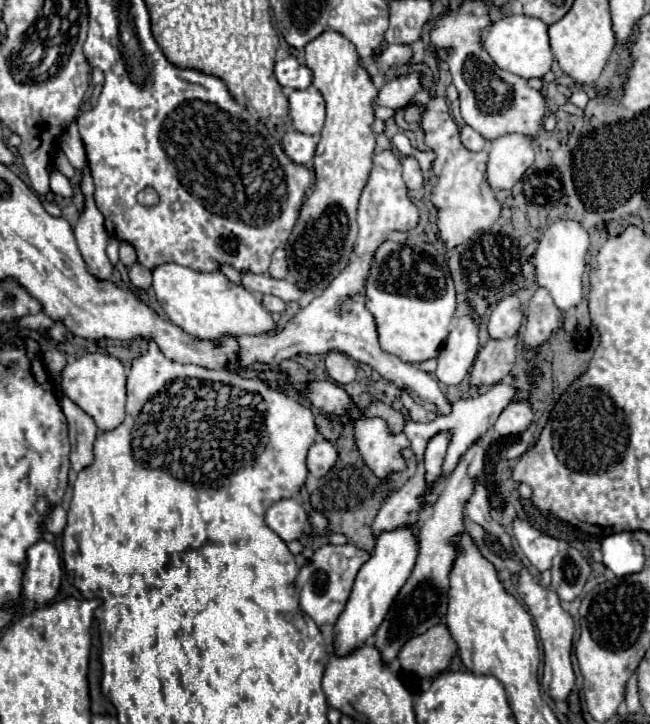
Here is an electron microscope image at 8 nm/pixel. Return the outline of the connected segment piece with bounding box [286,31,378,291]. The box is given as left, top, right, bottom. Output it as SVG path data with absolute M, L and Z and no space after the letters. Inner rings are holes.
M324 31L314 41L310 41L306 45L304 63L314 73L312 85L322 93L326 101L326 123L324 123L322 137L314 153L316 187L300 211L300 217L294 225L286 251L288 251L288 263L290 263L290 277L294 277L294 283L304 291L308 289L320 291L348 265L352 245L358 233L356 207L358 207L360 191L364 189L364 183L368 181L368 171L372 169L372 153L374 153L372 121L374 121L374 101L378 97L378 87L372 83L370 75L364 71L360 57L356 53L356 47L338 31Z

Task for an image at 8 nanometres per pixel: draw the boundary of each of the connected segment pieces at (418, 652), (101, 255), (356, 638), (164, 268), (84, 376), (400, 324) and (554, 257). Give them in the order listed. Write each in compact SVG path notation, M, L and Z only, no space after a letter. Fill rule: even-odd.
M444 625L430 627L426 633L412 637L398 653L402 669L420 677L436 677L442 673L456 653L454 639Z
M88 167L82 173L82 193L86 197L86 207L84 213L80 215L80 221L74 229L78 249L86 261L88 273L94 275L100 281L108 281L112 277L112 263L106 255L106 243L108 243L108 233L104 229L104 219L102 213L94 205L94 183L90 177Z
M402 525L392 531L382 531L378 535L376 549L372 551L370 559L360 567L346 609L342 611L336 623L334 651L338 655L346 655L348 651L354 651L374 635L384 615L388 613L394 597L398 595L400 587L406 583L408 575L412 573L412 567L416 565L416 555L418 555L418 537L412 525Z
M166 263L152 271L152 289L170 323L182 327L194 339L220 341L228 335L264 335L276 329L272 315L244 287L230 283L222 271L196 273L188 267Z
M86 353L84 357L68 363L58 381L64 395L74 401L88 417L94 419L98 431L112 431L124 421L124 405L126 405L126 373L124 365L116 357L108 357L102 353Z
M420 239L384 241L374 255L366 283L366 307L376 319L382 351L400 357L404 363L438 357L456 309L454 281L444 255Z
M562 219L546 227L538 249L536 249L536 281L540 287L546 287L554 299L554 303L562 311L570 311L580 303L582 297L582 273L586 267L586 253L590 247L588 231L576 219Z

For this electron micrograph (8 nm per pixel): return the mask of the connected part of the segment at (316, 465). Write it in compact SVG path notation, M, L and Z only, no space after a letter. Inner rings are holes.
M320 437L308 451L308 471L314 477L324 477L336 463L336 459L338 459L338 451L334 443Z

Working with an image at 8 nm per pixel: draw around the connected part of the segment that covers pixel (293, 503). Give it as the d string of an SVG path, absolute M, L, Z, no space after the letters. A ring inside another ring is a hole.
M282 499L276 501L268 511L266 511L266 525L286 543L300 539L304 525L308 523L308 515L300 501L296 499Z

